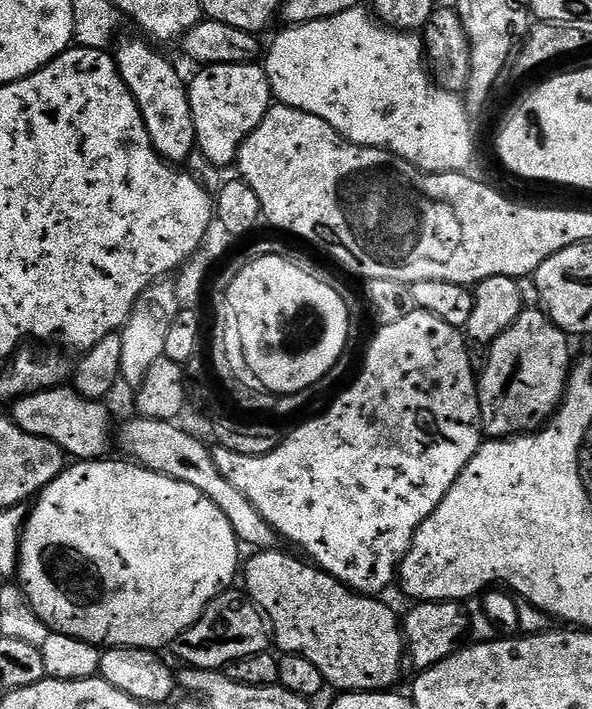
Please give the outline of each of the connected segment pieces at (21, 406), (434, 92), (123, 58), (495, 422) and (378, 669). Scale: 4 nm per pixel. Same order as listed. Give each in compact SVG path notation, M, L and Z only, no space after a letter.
M72 386L43 388L40 392L32 392L29 396L17 396L10 404L10 415L19 428L26 434L34 434L34 438L50 438L73 461L98 460L109 455L108 439L113 439L114 428L108 425L108 412L99 400L87 400Z
M351 8L328 20L293 24L278 33L276 44L280 49L270 67L274 77L271 81L273 97L281 104L330 122L336 133L352 144L392 152L405 165L421 173L467 173L472 164L472 124L463 99L432 82L425 64L424 42L419 35L397 32L381 24L366 8Z
M121 39L115 45L116 68L120 71L122 82L126 82L142 114L144 125L150 134L150 142L156 153L173 166L183 165L190 158L190 154L197 151L194 114L190 110L188 84L180 77L179 70L162 53L155 52L151 48L153 45L147 39L139 39L124 41Z
M525 310L521 312L520 317L507 328L498 339L491 344L487 349L488 361L484 364L484 372L479 373L478 387L480 389L480 427L483 435L488 438L507 438L509 436L518 436L525 432L534 432L538 428L543 428L548 422L549 416L556 411L560 406L560 401L563 400L566 391L566 385L570 375L570 365L573 363L574 357L572 352L568 349L570 337L568 333L563 332L553 320L548 319L548 313L543 310Z
M256 550L251 553L252 557L247 557L246 563L242 568L242 580L244 576L244 588L249 600L264 613L267 623L270 625L270 636L281 649L279 650L284 654L291 654L294 656L301 656L302 658L310 658L310 662L314 662L314 666L318 666L318 670L322 670L324 675L325 685L331 686L332 684L341 693L346 692L383 692L391 689L392 684L400 676L400 667L406 664L406 645L404 643L404 634L402 631L401 621L398 616L395 616L386 605L383 604L383 599L373 598L363 595L359 592L352 591L351 588L339 582L332 576L327 576L325 572L321 572L319 568L313 566L311 563L305 562L303 559L295 560L292 556L287 556L286 553L280 552L281 550Z

